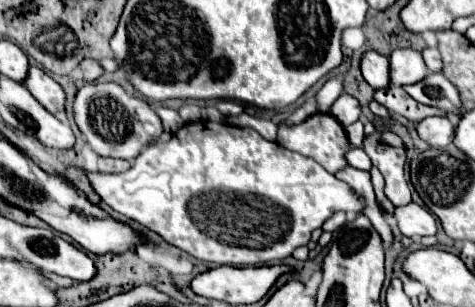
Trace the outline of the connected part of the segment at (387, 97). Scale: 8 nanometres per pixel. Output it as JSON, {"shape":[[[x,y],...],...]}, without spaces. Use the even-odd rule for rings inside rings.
{"shape":[[[393,86],[391,88],[383,88],[375,92],[375,100],[379,104],[383,104],[389,112],[401,114],[405,116],[409,122],[421,122],[427,116],[447,116],[453,124],[457,124],[459,116],[451,116],[449,112],[439,112],[437,108],[427,108],[427,104],[417,104],[417,100],[413,100],[401,86]]]}

